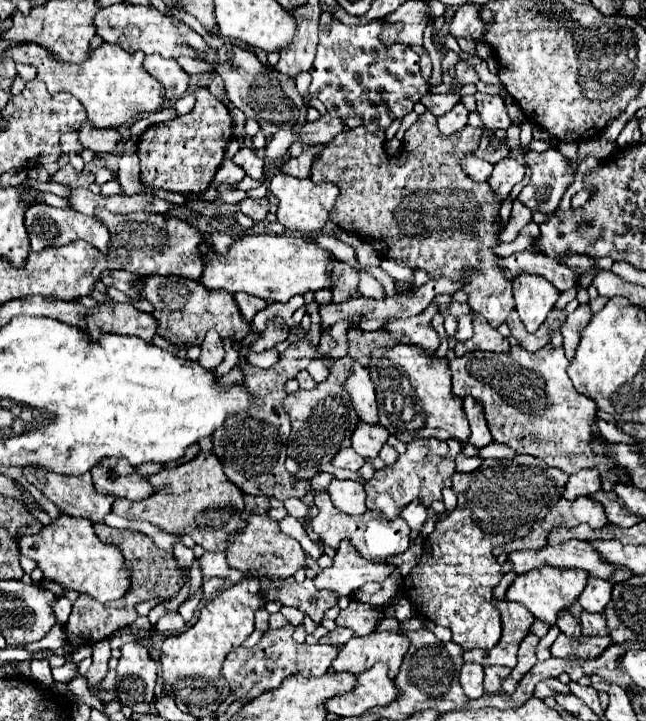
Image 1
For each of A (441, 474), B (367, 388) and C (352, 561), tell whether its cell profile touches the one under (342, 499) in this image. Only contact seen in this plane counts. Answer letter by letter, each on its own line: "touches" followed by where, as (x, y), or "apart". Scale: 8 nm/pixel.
A: touches (365, 497)
B: apart
C: apart

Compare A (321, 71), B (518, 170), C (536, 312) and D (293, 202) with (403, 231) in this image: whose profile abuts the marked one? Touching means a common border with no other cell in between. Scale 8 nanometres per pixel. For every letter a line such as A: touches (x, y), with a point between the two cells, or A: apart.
A: touches (365, 129)
B: touches (492, 192)
C: touches (513, 296)
D: touches (336, 197)

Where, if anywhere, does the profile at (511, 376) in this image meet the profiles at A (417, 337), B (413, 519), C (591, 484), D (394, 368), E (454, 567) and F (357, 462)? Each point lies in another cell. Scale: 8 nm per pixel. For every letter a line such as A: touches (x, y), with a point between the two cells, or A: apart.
A: apart
B: apart
C: touches (587, 468)
D: touches (451, 383)
E: touches (545, 462)
F: apart

